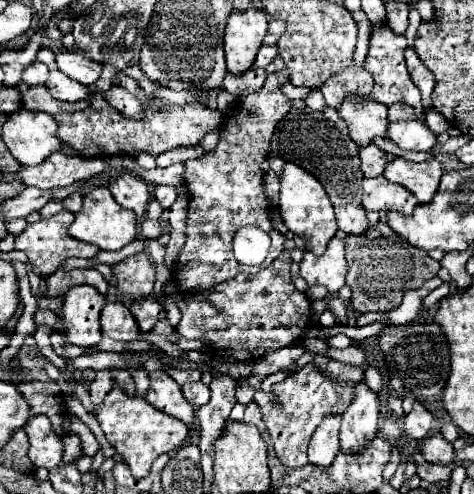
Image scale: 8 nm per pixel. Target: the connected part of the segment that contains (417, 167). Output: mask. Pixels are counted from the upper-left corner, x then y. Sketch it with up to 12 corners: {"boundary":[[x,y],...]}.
{"boundary":[[436,158],[388,162],[384,178],[410,190],[420,204],[438,190],[442,166]]}

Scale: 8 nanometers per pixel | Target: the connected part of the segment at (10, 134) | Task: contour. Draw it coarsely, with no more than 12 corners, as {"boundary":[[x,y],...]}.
{"boundary":[[18,110],[2,138],[20,166],[36,166],[62,142],[46,112]]}

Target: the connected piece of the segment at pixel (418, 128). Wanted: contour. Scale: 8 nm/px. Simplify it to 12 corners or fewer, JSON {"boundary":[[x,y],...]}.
{"boundary":[[416,120],[392,122],[384,138],[426,152],[436,134]]}

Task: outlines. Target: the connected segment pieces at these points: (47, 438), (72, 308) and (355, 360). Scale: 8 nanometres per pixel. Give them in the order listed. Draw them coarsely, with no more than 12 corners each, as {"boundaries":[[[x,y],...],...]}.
{"boundaries":[[[32,416],[24,426],[28,458],[52,470],[62,462],[62,438],[46,416]],[[92,286],[66,292],[70,344],[96,346],[106,298]],[[328,346],[328,358],[362,368],[366,362],[358,346],[344,350]]]}

